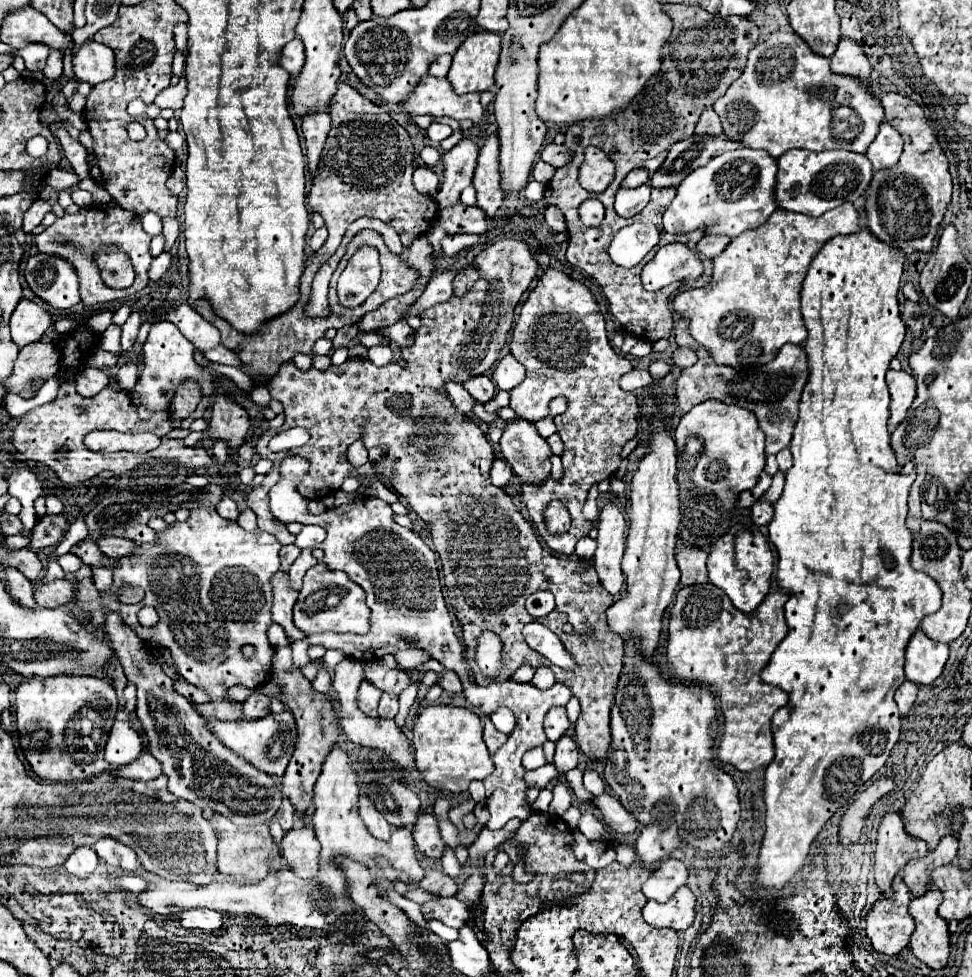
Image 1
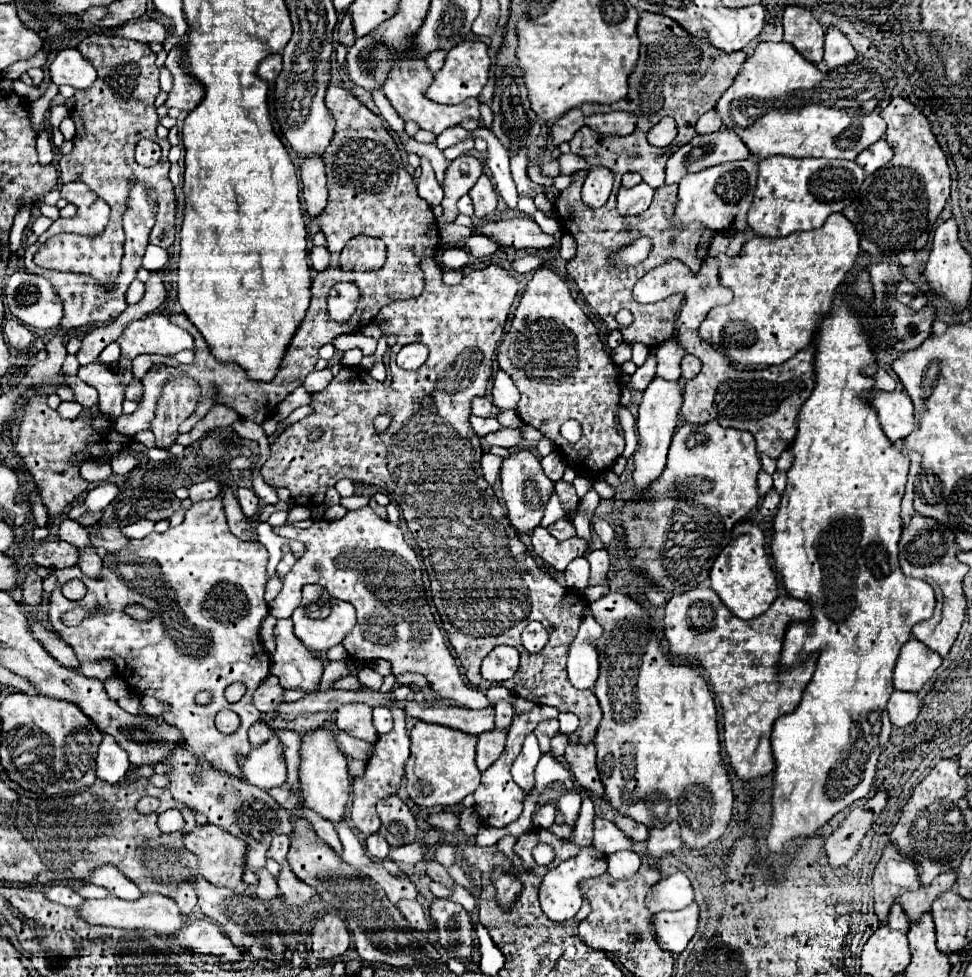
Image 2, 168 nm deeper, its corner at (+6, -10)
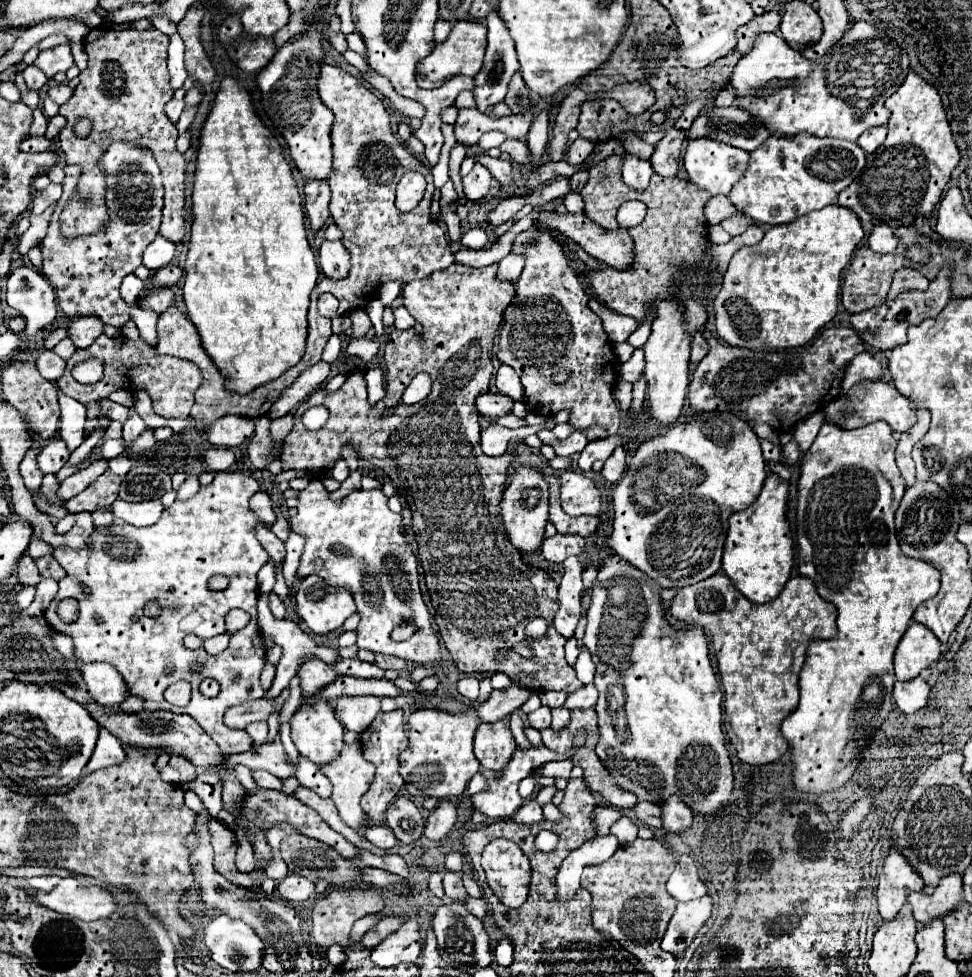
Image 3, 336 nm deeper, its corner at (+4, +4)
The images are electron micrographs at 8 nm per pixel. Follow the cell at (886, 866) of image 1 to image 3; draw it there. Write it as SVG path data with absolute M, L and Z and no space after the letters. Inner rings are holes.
M890 850L876 890L880 916L884 920L892 920L904 906L908 892L920 892L922 888L924 882L920 874L916 874L916 870L904 862L904 856L900 852Z

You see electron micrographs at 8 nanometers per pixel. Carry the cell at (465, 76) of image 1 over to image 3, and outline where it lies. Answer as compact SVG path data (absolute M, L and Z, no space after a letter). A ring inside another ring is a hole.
M460 20L454 24L450 30L448 38L432 50L430 56L418 62L416 66L416 82L420 88L436 88L444 84L450 76L464 74L464 76L476 76L480 72L482 60L484 60L484 50L486 50L486 26L480 22L466 22Z

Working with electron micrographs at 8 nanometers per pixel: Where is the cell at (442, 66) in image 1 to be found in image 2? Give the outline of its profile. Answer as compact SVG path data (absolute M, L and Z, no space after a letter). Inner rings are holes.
M442 50L428 54L428 56L426 56L426 66L428 66L428 70L430 70L432 74L436 74L438 70L442 70L444 58L446 58L446 52L442 52Z

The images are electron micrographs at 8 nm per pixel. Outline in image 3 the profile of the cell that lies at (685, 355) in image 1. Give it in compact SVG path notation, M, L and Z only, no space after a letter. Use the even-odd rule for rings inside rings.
M700 328L692 336L692 356L690 356L690 362L698 364L706 354L708 354L708 342L704 338L704 328Z

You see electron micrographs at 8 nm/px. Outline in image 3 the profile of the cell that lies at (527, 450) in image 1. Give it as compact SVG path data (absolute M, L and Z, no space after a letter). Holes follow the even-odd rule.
M534 468L516 470L512 474L510 486L504 490L504 496L498 506L500 506L504 530L510 538L510 542L516 546L516 550L522 550L522 554L540 552L546 522L548 522L548 482L544 480L544 474Z

